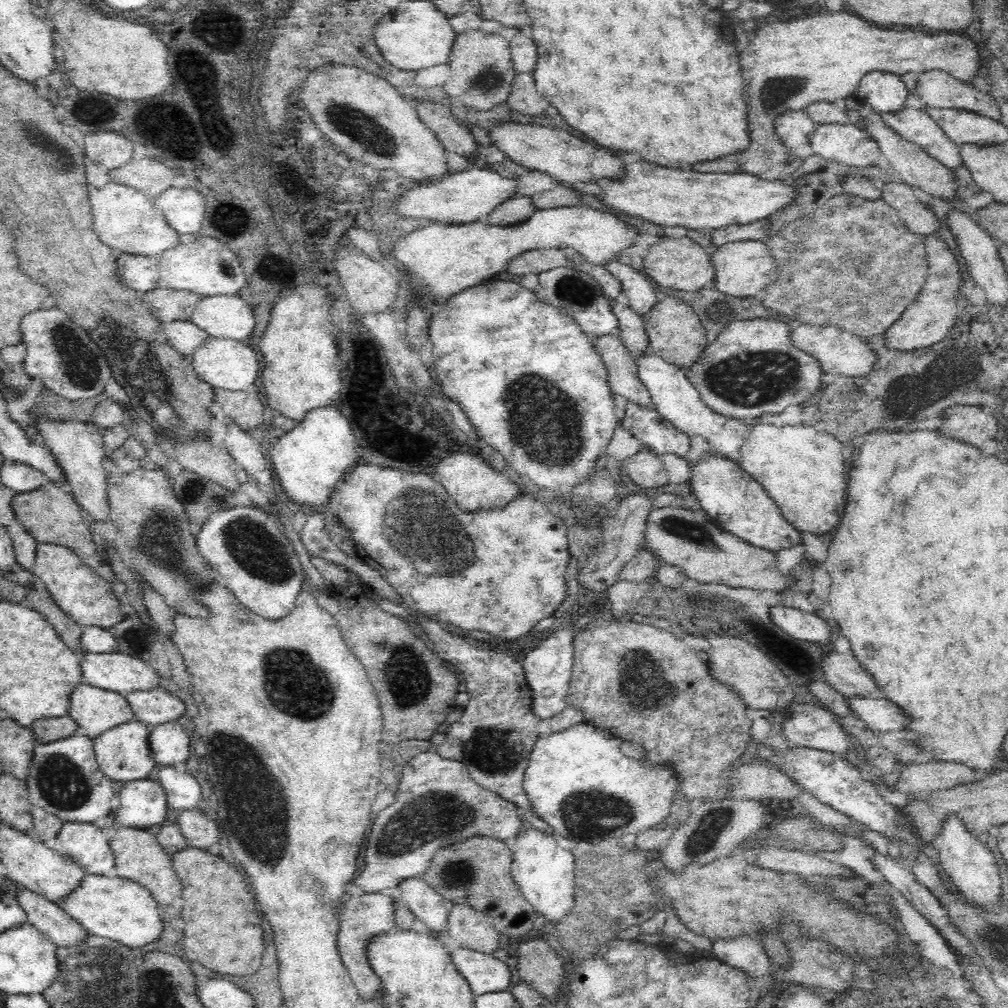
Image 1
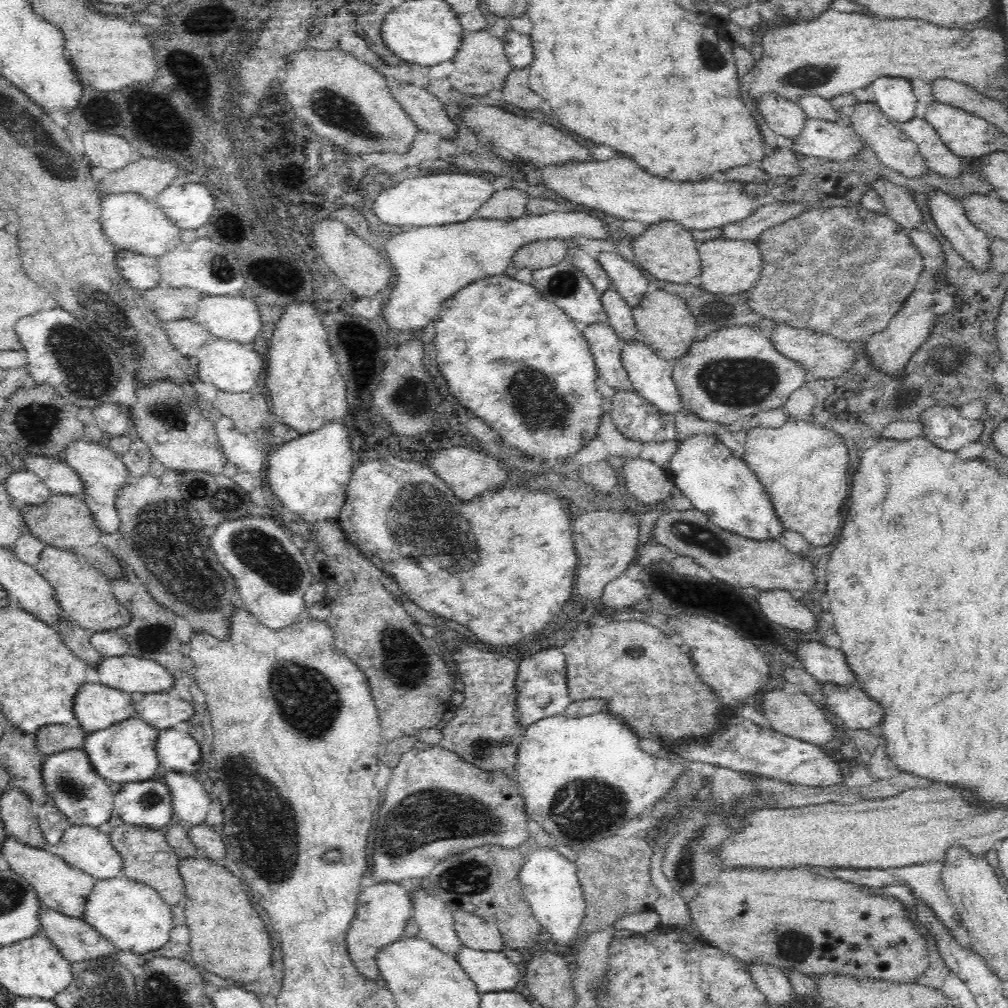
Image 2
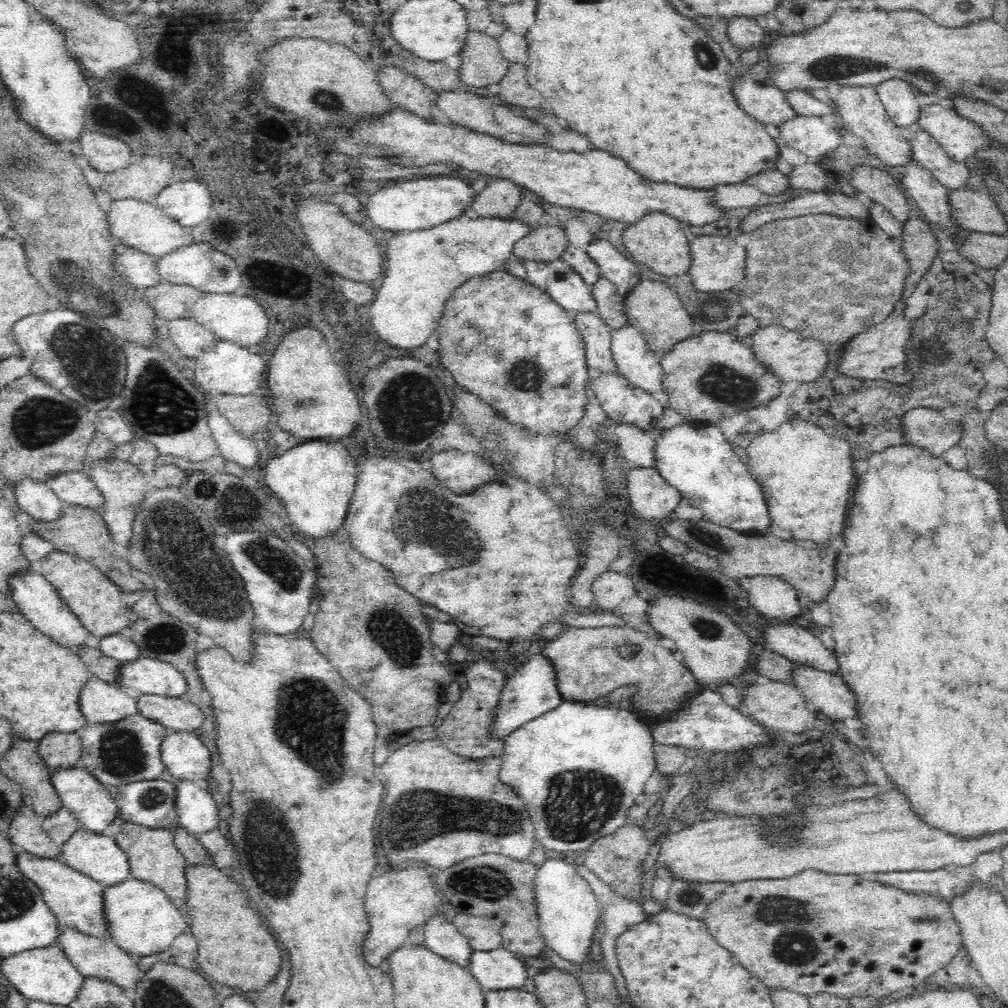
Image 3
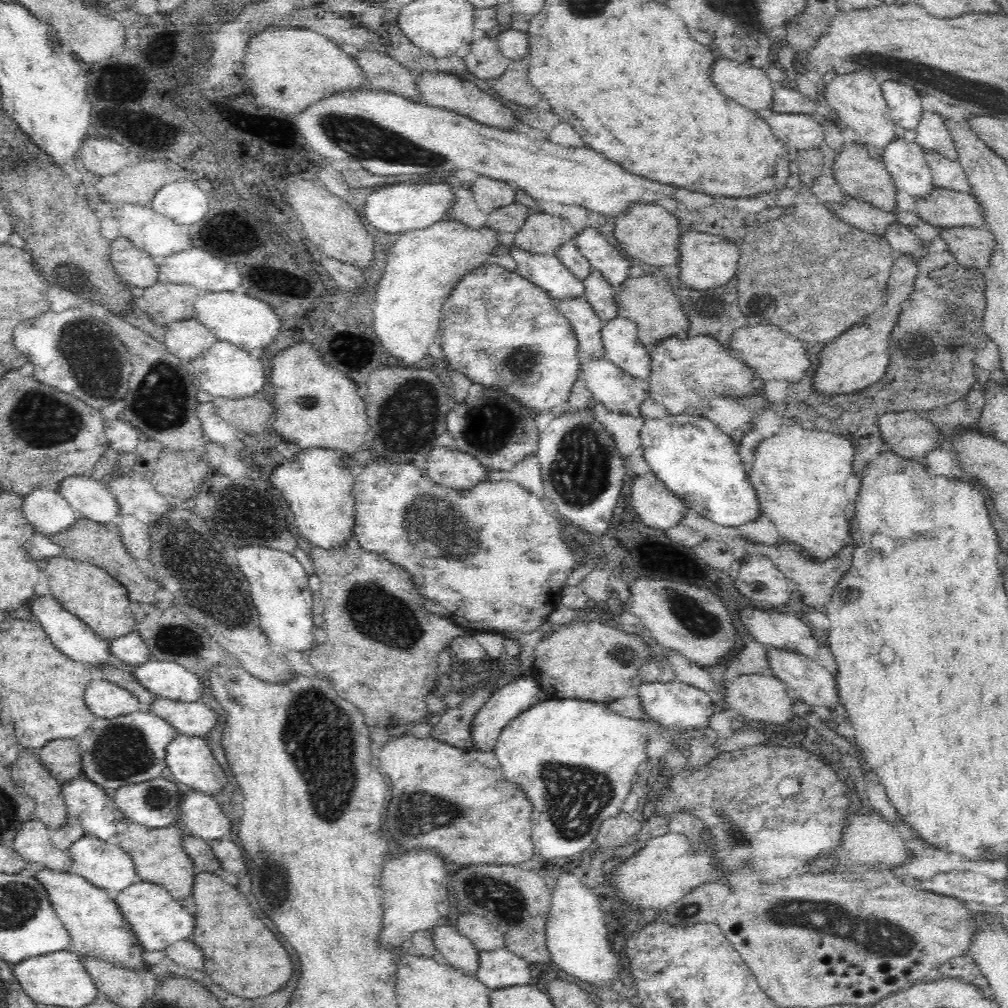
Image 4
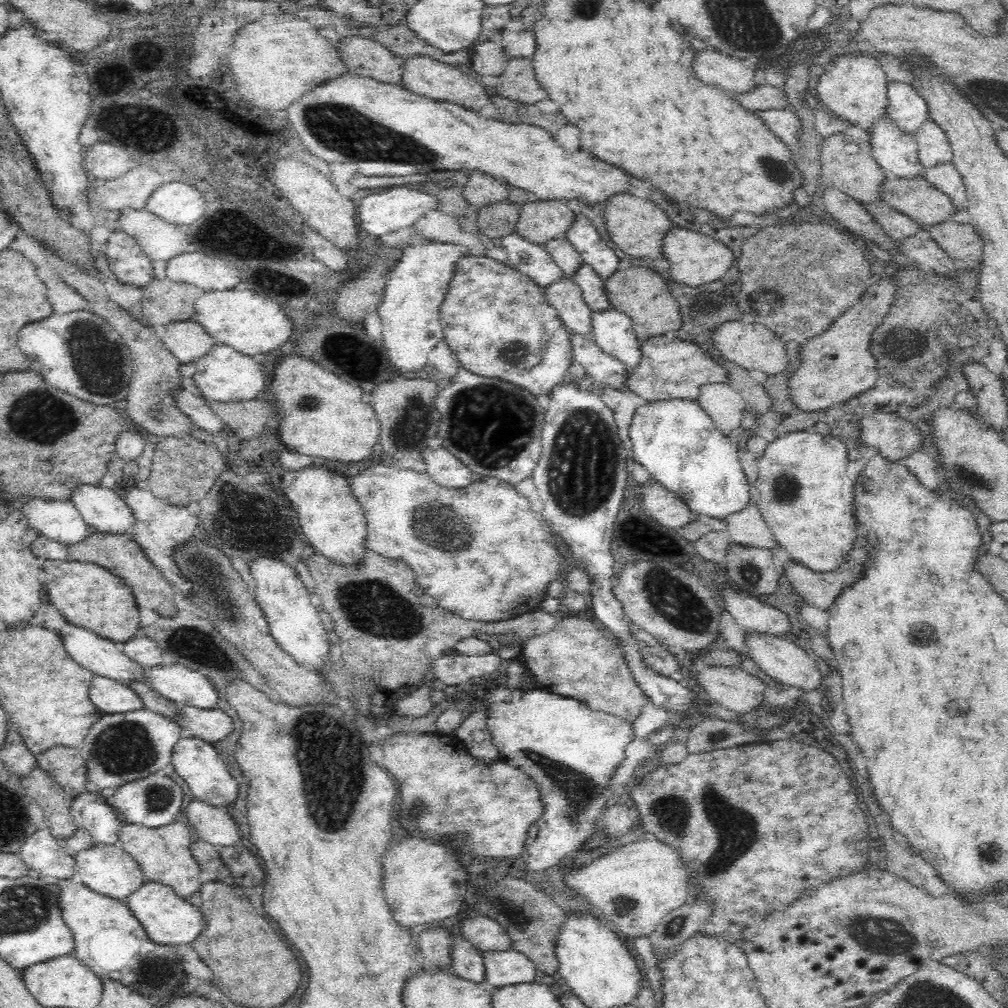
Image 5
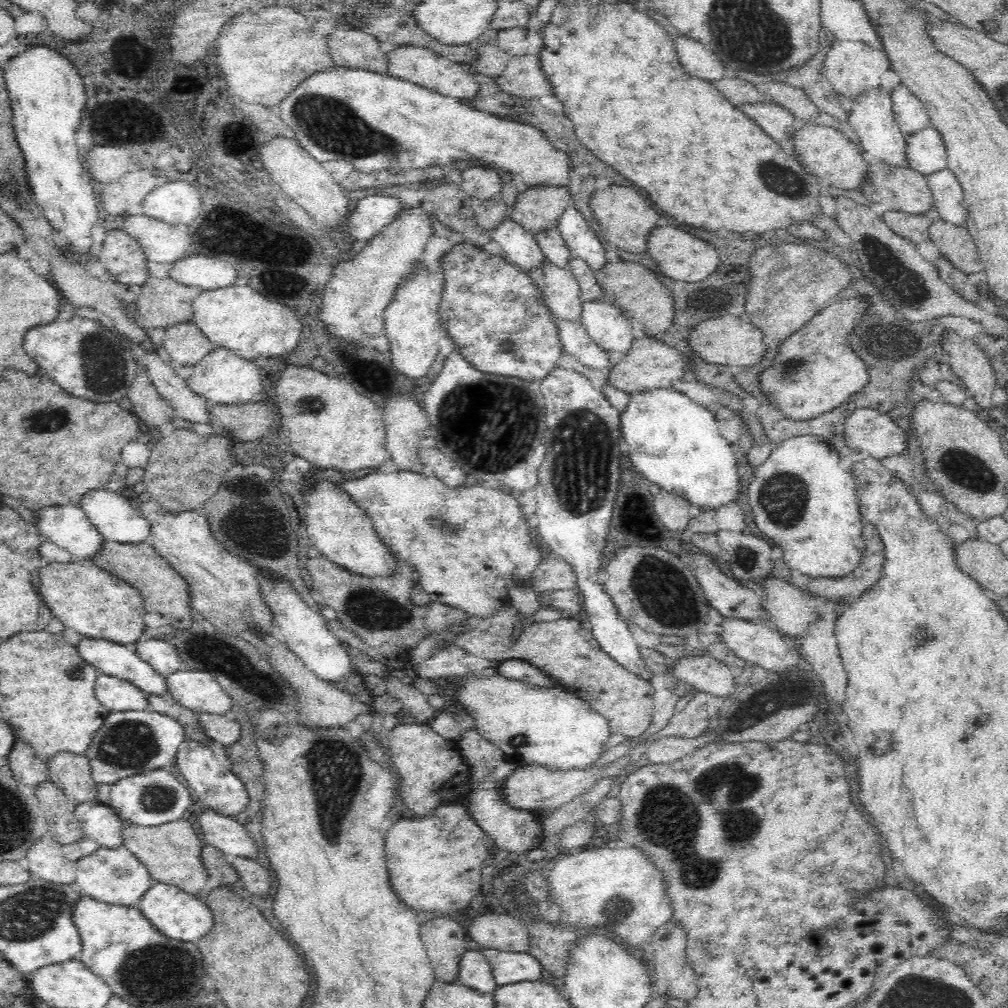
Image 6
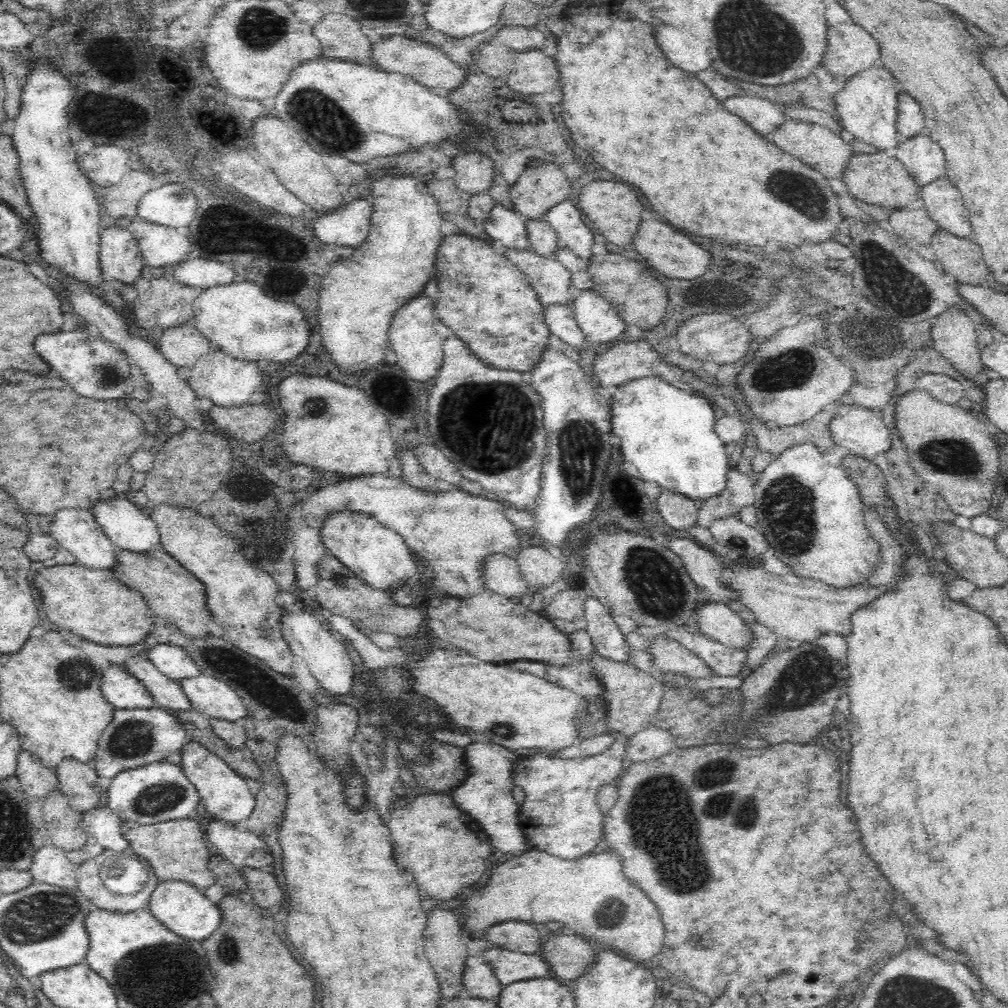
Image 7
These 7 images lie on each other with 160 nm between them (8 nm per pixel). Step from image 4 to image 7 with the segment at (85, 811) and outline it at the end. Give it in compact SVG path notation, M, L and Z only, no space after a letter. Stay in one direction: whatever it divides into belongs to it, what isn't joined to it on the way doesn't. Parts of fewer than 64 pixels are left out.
M98 806L81 814L81 830L89 840L110 852L123 852L129 847L124 837L124 821L107 806Z

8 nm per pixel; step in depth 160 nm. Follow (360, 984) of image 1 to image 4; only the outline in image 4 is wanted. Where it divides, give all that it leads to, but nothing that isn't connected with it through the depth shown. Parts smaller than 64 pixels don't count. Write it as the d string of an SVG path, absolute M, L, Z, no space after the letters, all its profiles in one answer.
M408 850L384 864L380 878L380 887L384 891L384 924L380 942L398 947L414 932L432 930L444 922L444 916L450 910L450 891L446 885L450 870L446 864L450 863L438 856L438 852L432 854L430 850Z

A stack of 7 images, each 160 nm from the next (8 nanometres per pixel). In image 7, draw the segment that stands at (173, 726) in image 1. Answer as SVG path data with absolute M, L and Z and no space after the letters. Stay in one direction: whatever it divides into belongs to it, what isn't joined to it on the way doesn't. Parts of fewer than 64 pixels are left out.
M188 740L180 751L184 774L198 789L201 803L204 804L211 818L237 824L252 816L256 797L250 792L244 776L239 775L224 759L198 741Z

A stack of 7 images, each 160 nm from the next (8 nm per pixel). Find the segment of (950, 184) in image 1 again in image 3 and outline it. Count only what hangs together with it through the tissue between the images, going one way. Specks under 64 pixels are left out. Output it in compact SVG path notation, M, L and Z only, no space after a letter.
M844 85L840 86L838 92L836 107L838 107L839 115L841 116L843 125L849 129L856 137L860 137L866 149L888 166L896 167L905 165L913 158L911 152L911 144L906 140L901 132L902 128L892 122L888 116L881 99L877 92L878 86L868 85Z

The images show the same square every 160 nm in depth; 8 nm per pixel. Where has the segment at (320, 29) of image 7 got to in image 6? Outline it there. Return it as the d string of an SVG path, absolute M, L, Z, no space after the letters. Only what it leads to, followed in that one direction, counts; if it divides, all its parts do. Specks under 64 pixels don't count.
M338 22L326 42L335 66L367 69L387 73L386 53L379 49L379 40L348 22Z

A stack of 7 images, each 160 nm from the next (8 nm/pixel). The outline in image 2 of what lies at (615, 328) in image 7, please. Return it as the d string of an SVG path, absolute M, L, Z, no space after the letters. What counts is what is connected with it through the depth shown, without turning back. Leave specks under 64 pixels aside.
M637 335L627 343L622 344L621 348L621 361L624 370L629 376L632 383L633 390L640 396L644 397L648 402L656 405L660 410L674 414L675 412L682 411L682 413L689 414L681 408L681 402L677 393L677 388L673 382L673 364L674 359L664 360L660 358L650 346L643 343Z

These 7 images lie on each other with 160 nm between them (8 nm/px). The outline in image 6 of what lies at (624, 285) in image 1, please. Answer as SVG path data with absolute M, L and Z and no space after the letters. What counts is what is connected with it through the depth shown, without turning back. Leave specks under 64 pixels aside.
M571 204L560 214L556 224L572 257L585 260L593 271L607 262L602 243L582 214Z

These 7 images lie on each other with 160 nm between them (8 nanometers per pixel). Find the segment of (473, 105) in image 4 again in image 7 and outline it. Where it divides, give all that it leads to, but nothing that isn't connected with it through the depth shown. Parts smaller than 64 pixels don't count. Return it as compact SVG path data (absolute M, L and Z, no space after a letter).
M401 34L386 35L380 42L371 43L371 60L376 68L388 73L411 76L415 82L428 89L442 88L450 92L462 86L466 80L464 69L460 69L442 49Z

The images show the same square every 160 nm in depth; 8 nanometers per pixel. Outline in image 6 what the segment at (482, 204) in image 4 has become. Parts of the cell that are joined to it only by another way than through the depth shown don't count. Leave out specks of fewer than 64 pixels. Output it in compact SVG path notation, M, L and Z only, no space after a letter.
M472 166L462 172L462 183L459 187L471 196L474 202L482 202L492 197L497 198L502 189L502 180L505 180L503 174L488 166Z

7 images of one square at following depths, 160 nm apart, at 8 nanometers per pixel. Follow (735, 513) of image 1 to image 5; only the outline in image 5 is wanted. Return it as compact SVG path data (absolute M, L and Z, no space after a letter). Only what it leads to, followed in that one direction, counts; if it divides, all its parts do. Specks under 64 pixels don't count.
M662 399L647 401L635 410L628 434L632 443L631 456L650 472L656 482L680 497L691 511L723 519L738 512L749 501L749 486L739 461L737 443L730 435L716 428L714 420L697 399Z

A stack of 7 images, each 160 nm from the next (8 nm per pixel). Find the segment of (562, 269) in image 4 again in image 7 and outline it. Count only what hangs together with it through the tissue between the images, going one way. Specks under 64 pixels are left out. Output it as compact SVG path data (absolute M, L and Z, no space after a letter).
M496 204L481 225L490 238L500 240L506 248L529 248L524 218L512 209Z

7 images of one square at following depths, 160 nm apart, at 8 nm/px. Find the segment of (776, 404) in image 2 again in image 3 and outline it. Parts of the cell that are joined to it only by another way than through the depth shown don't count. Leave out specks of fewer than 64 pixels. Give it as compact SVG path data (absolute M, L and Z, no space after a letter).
M699 332L673 344L670 352L660 356L662 367L661 388L668 395L668 405L690 421L714 424L722 417L729 417L755 406L766 405L780 394L780 382L752 353L747 341L740 341L727 332Z

